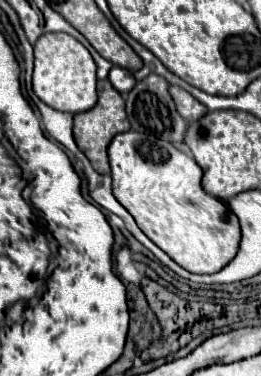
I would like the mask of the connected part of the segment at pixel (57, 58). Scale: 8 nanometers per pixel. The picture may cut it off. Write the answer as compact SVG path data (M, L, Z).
M46 34L38 38L38 42L34 44L32 88L44 104L70 114L86 112L98 102L96 82L98 78L94 58L76 38L72 38L70 34Z

